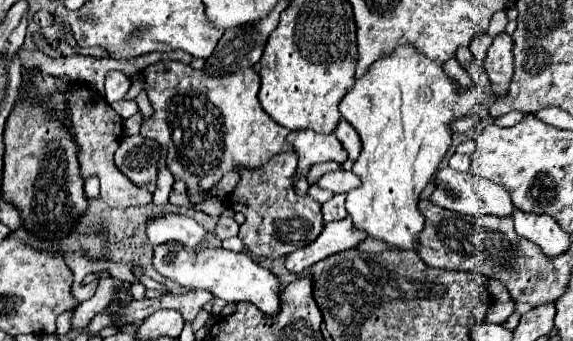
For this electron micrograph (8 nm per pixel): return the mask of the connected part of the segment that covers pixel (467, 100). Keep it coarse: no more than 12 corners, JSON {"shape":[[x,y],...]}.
{"shape":[[412,44],[376,60],[340,114],[362,152],[354,230],[418,250],[420,194],[466,92]]}

